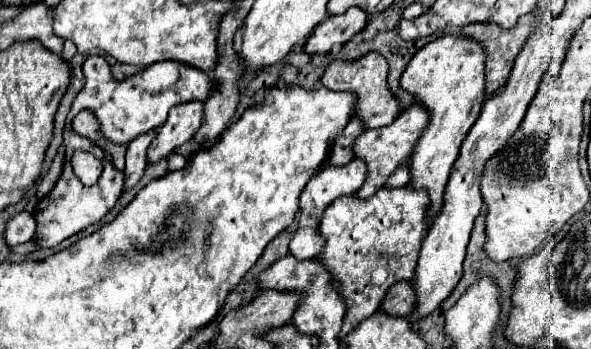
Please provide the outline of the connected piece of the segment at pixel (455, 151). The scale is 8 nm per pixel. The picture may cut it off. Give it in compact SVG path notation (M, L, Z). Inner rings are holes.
M445 35L441 39L427 43L419 53L413 55L413 59L409 61L399 79L401 89L411 93L429 113L427 129L415 143L407 163L411 171L409 185L413 189L425 189L429 193L427 223L431 223L443 207L443 191L449 181L453 163L459 155L465 135L479 117L481 105L485 101L483 79L485 79L483 49L473 39L459 35Z

